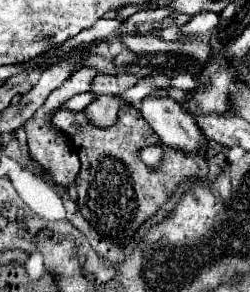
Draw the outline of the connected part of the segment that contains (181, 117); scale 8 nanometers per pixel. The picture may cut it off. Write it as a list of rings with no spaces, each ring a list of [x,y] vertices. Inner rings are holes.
[[[148,95],[142,101],[140,113],[156,131],[156,135],[160,135],[164,145],[180,151],[204,153],[204,137],[202,131],[196,127],[194,117],[172,99]]]

